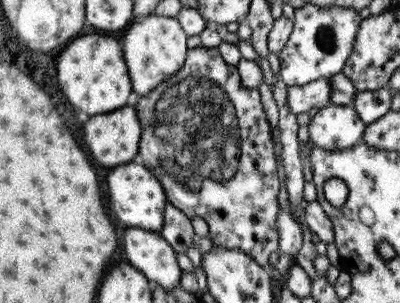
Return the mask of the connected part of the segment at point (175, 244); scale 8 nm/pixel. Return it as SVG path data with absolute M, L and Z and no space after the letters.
M166 203L163 210L164 224L158 233L177 254L185 253L194 244L191 220L175 206Z

